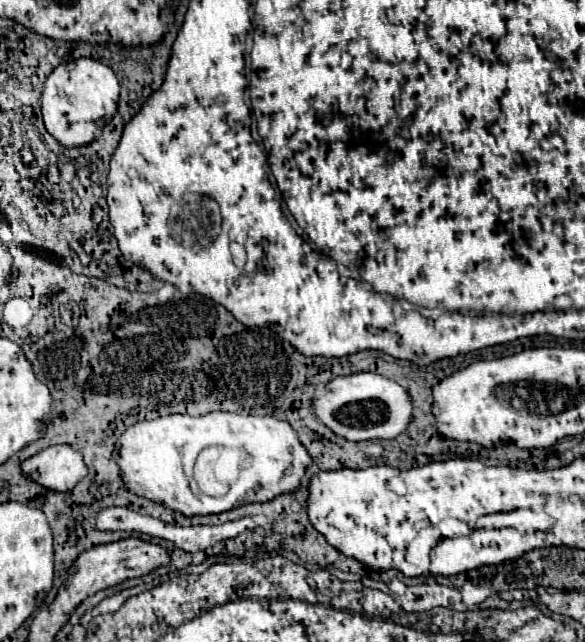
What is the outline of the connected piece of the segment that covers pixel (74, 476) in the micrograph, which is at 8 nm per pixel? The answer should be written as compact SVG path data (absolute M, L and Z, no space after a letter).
M60 444L24 460L22 474L46 490L68 492L86 476L86 464L72 446Z

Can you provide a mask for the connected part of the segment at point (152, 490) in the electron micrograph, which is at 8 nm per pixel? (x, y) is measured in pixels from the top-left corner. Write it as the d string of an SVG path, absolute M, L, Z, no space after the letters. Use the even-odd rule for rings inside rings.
M210 412L206 416L188 416L188 414L168 414L148 422L132 424L120 436L120 448L116 464L120 466L120 476L128 492L148 498L156 504L162 504L174 512L184 516L208 516L208 514L222 514L232 508L238 508L248 502L268 502L284 492L294 492L300 486L300 478L304 470L312 462L306 448L300 444L296 432L290 428L288 422L276 420L272 416L238 416L232 412ZM206 446L226 446L226 448L240 448L250 456L250 466L242 468L238 480L230 486L230 492L220 498L212 498L200 492L198 484L192 478L192 464L200 450Z

